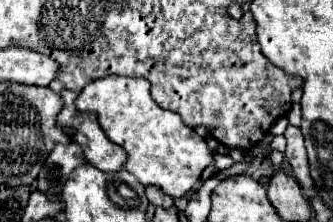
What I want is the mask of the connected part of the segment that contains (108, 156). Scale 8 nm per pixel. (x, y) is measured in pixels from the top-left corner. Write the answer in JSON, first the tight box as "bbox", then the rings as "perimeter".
{"bbox":[56,90,126,172],"perimeter":[[[62,90],[60,98],[64,102],[64,108],[60,110],[56,124],[60,128],[72,130],[72,140],[82,146],[84,156],[90,164],[104,172],[120,170],[126,158],[126,150],[110,142],[110,138],[104,134],[100,124],[96,122],[94,114],[80,114],[74,106],[76,94],[70,90]]]}

